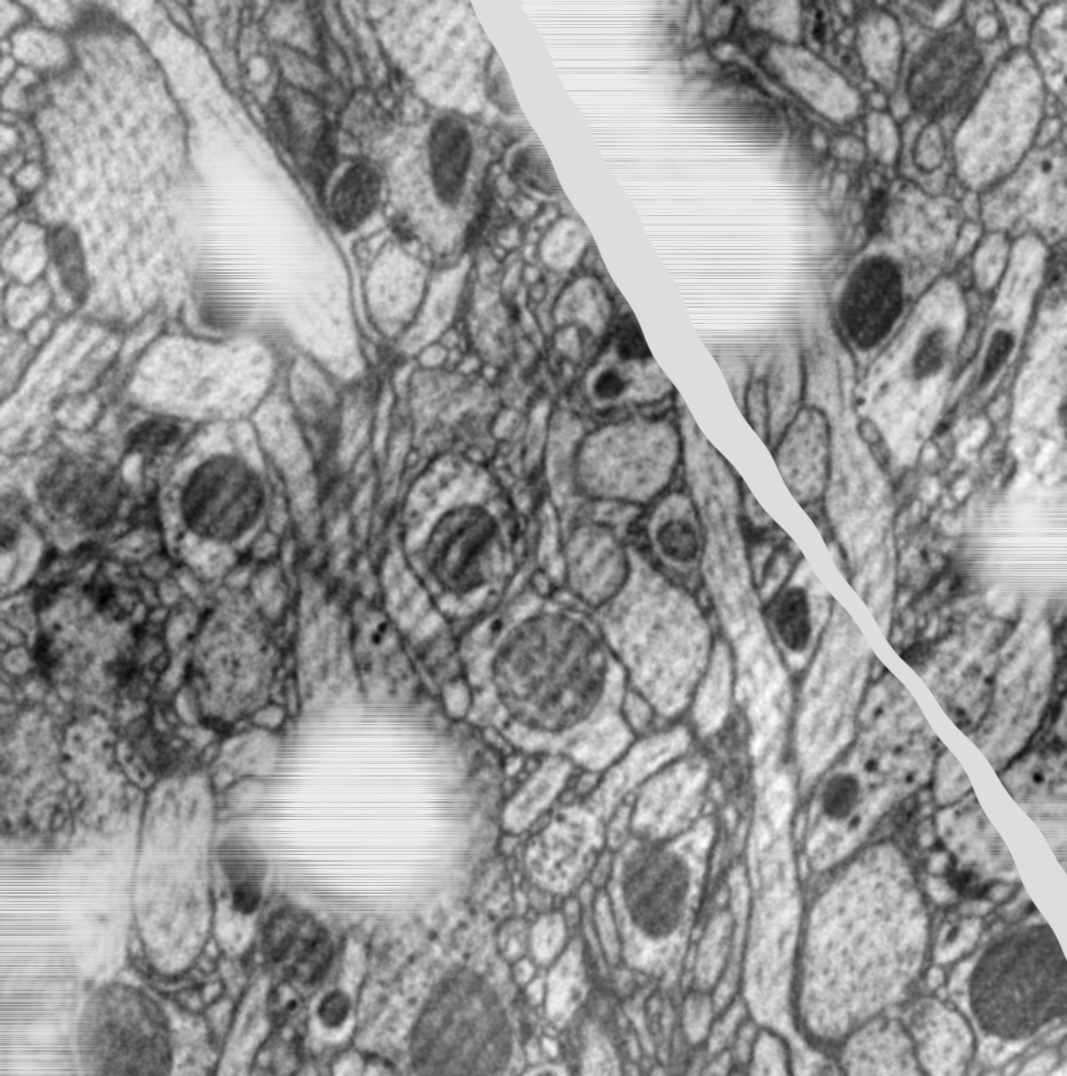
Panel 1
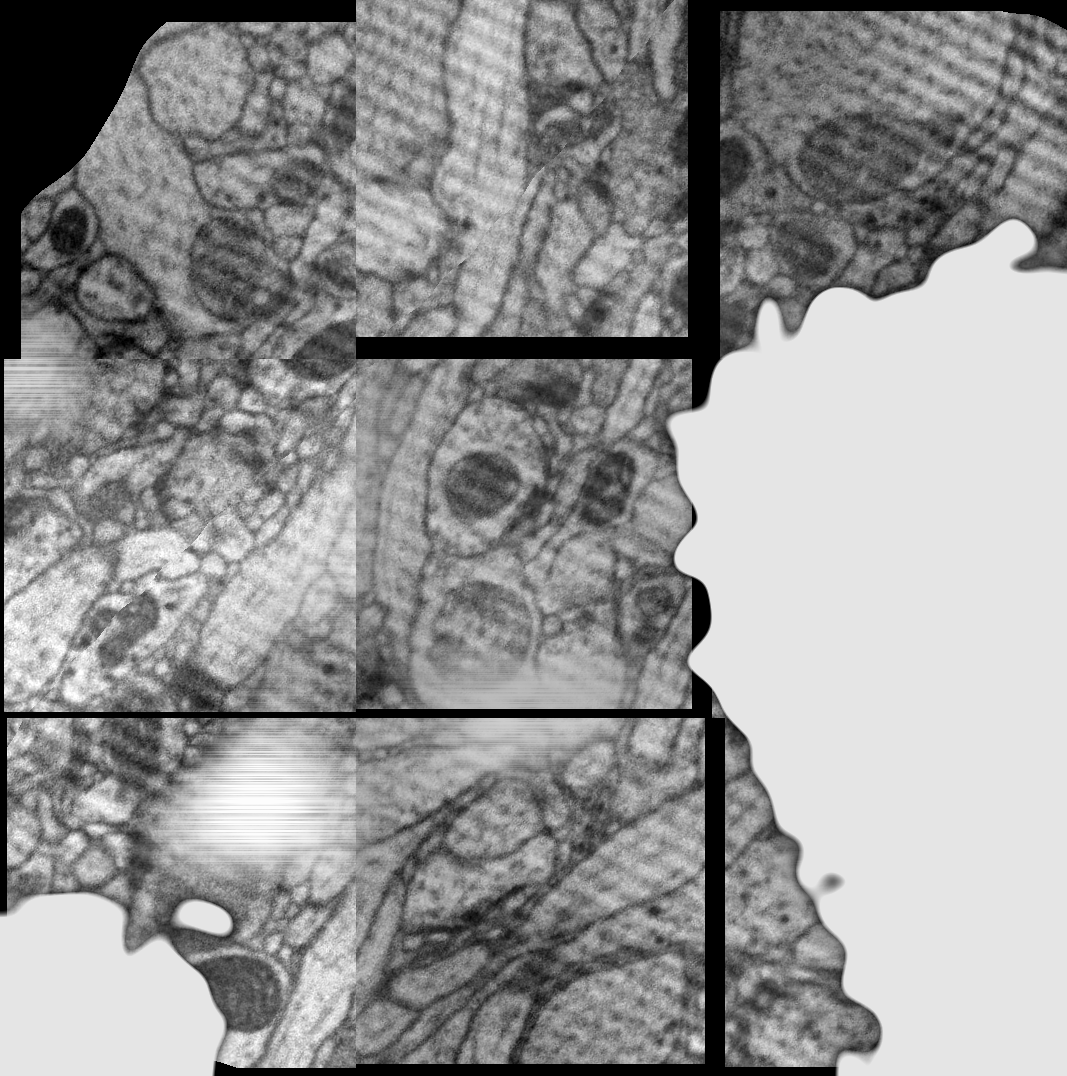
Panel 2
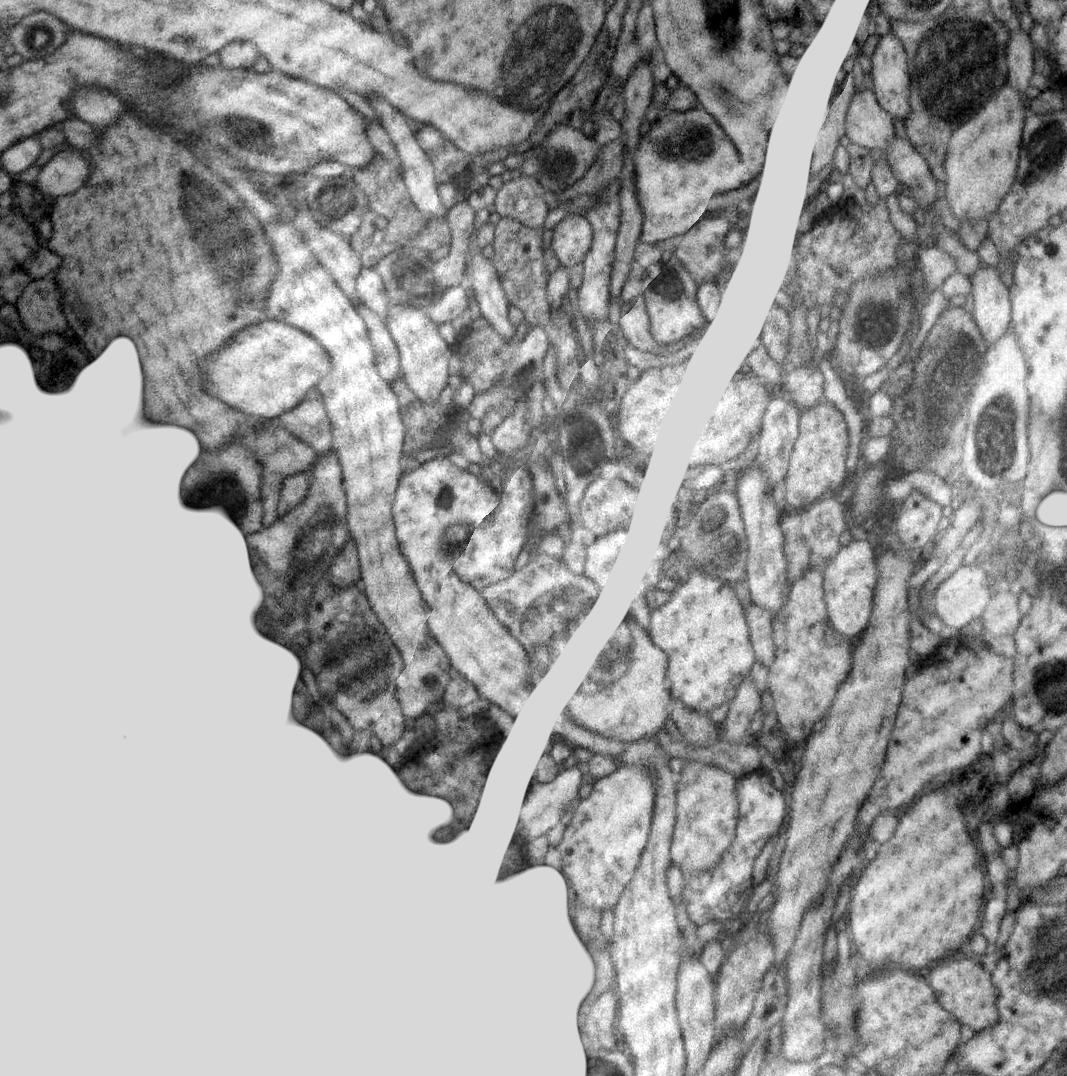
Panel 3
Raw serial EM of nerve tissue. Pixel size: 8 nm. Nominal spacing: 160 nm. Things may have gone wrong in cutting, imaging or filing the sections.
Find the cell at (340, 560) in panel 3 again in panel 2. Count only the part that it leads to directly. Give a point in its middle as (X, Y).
(400, 418)

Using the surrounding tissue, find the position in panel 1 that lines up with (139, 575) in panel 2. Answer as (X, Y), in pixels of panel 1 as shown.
(224, 797)

